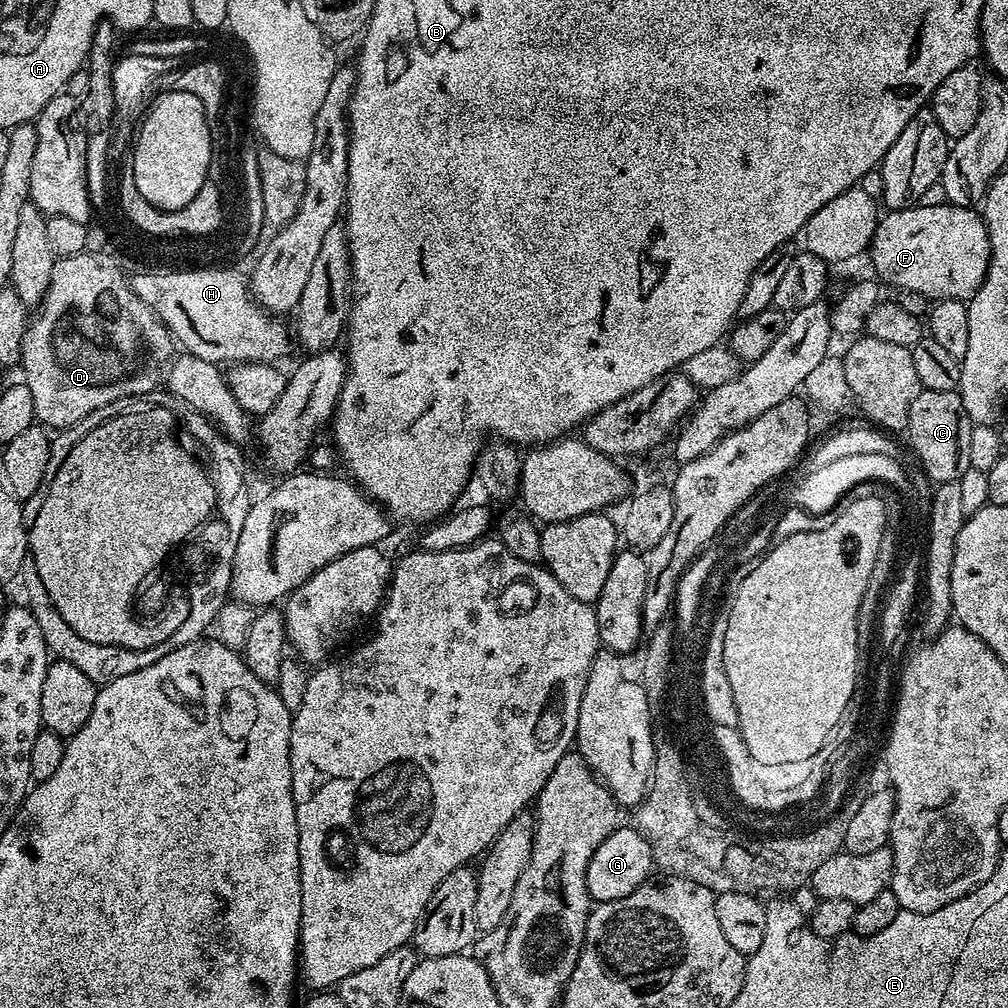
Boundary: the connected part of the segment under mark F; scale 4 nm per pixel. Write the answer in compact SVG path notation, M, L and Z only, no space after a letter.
M917 203L910 208L893 208L876 221L871 256L875 275L885 285L892 284L893 289L918 290L918 294L932 302L967 302L980 289L988 273L992 257L988 222L975 207L960 208L951 203L942 206Z

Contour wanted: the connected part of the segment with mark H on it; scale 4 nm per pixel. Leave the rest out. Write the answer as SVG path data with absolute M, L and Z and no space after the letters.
M220 266L214 272L200 272L189 273L187 275L170 275L170 276L143 276L139 280L136 280L136 290L140 292L140 295L144 299L148 300L146 306L150 306L154 310L154 314L158 314L158 318L172 333L172 339L177 345L180 344L185 353L190 356L197 356L198 358L206 358L206 362L211 364L218 364L221 366L232 366L239 363L258 363L260 361L267 362L280 362L280 359L288 352L288 347L294 344L293 337L290 335L290 328L283 324L283 319L277 318L273 313L266 311L256 303L256 297L253 296L249 281L240 272L235 272L235 267L232 266Z

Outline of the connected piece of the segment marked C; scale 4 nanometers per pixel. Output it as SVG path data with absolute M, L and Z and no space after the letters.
M921 390L910 406L910 418L906 429L907 443L920 459L929 480L936 484L945 484L951 480L960 480L962 474L972 467L970 462L970 430L972 419L962 406L959 391Z

